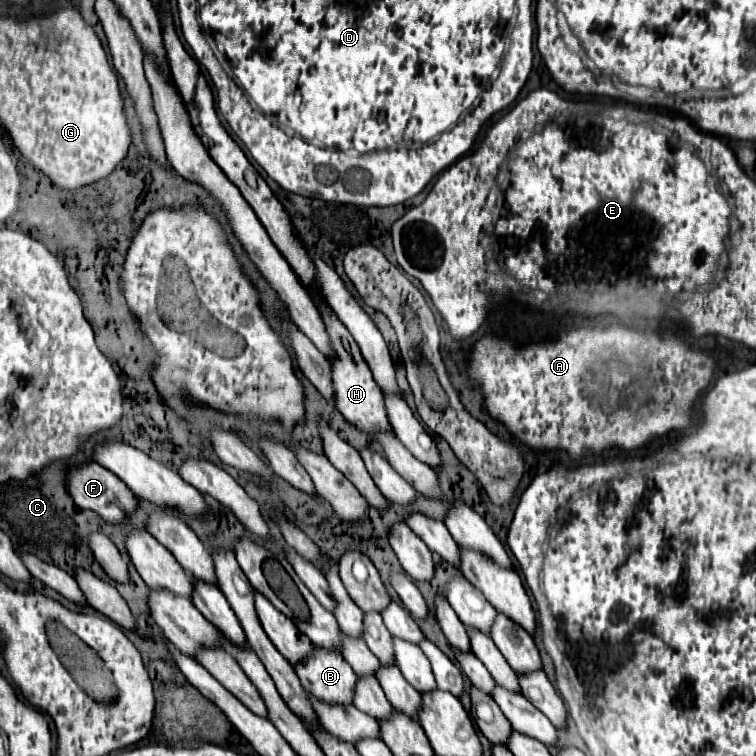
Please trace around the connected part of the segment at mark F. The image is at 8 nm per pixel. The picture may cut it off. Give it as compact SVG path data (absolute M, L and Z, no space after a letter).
M97 463L73 465L71 471L67 471L67 493L73 497L77 507L91 509L111 523L121 523L125 513L129 513L137 505L133 491L117 475L113 475L111 471L107 471L105 467Z

